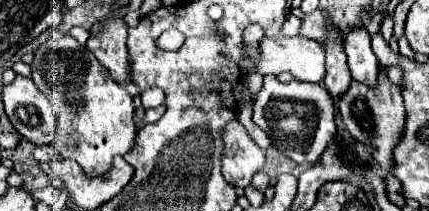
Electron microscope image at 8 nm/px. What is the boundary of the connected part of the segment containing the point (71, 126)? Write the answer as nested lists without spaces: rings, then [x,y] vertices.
[[[62,36],[60,40],[52,40],[42,44],[36,50],[32,62],[32,80],[34,84],[50,98],[56,114],[58,114],[58,130],[52,146],[62,158],[70,158],[78,162],[86,174],[102,176],[112,168],[114,156],[126,156],[136,146],[136,124],[134,124],[134,106],[128,92],[124,92],[108,74],[108,70],[86,50],[86,46],[78,44],[72,36]]]

